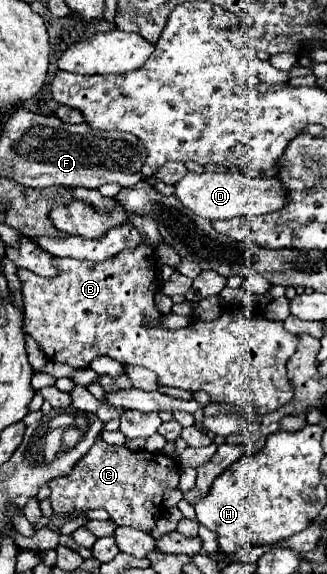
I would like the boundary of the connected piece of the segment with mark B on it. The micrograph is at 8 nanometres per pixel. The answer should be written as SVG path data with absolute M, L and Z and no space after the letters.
M139 244L137 248L119 252L117 256L103 262L59 256L53 256L51 262L59 270L59 274L53 278L41 278L25 268L17 268L25 308L25 332L39 344L49 360L63 362L73 368L89 368L93 358L109 356L121 364L145 366L153 370L159 376L159 384L163 386L175 386L189 392L205 390L211 394L213 402L229 402L237 406L235 414L204 418L203 426L219 436L229 436L243 430L247 426L245 414L273 412L293 398L285 364L295 354L301 338L287 332L283 322L265 320L261 316L245 316L245 308L231 306L211 322L193 320L189 326L177 330L159 326L161 314L153 302L157 292L157 258L149 244Z

